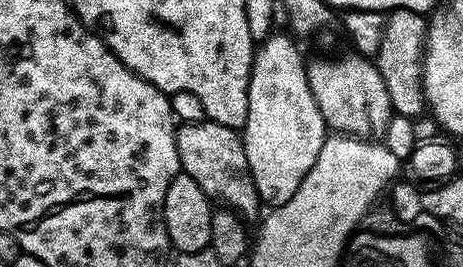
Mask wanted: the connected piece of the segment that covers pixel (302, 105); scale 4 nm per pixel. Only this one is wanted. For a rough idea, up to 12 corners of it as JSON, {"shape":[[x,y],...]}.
{"shape":[[291,35],[258,44],[242,139],[269,209],[326,139]]}

